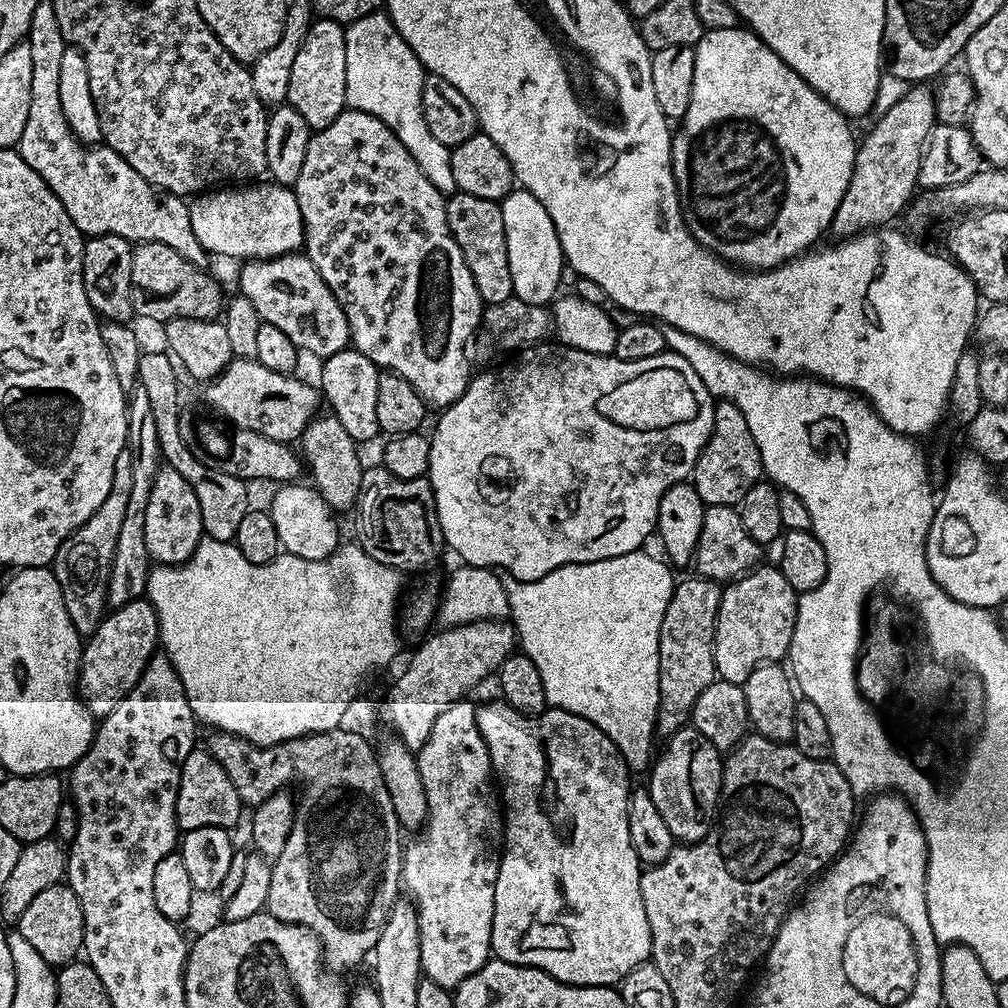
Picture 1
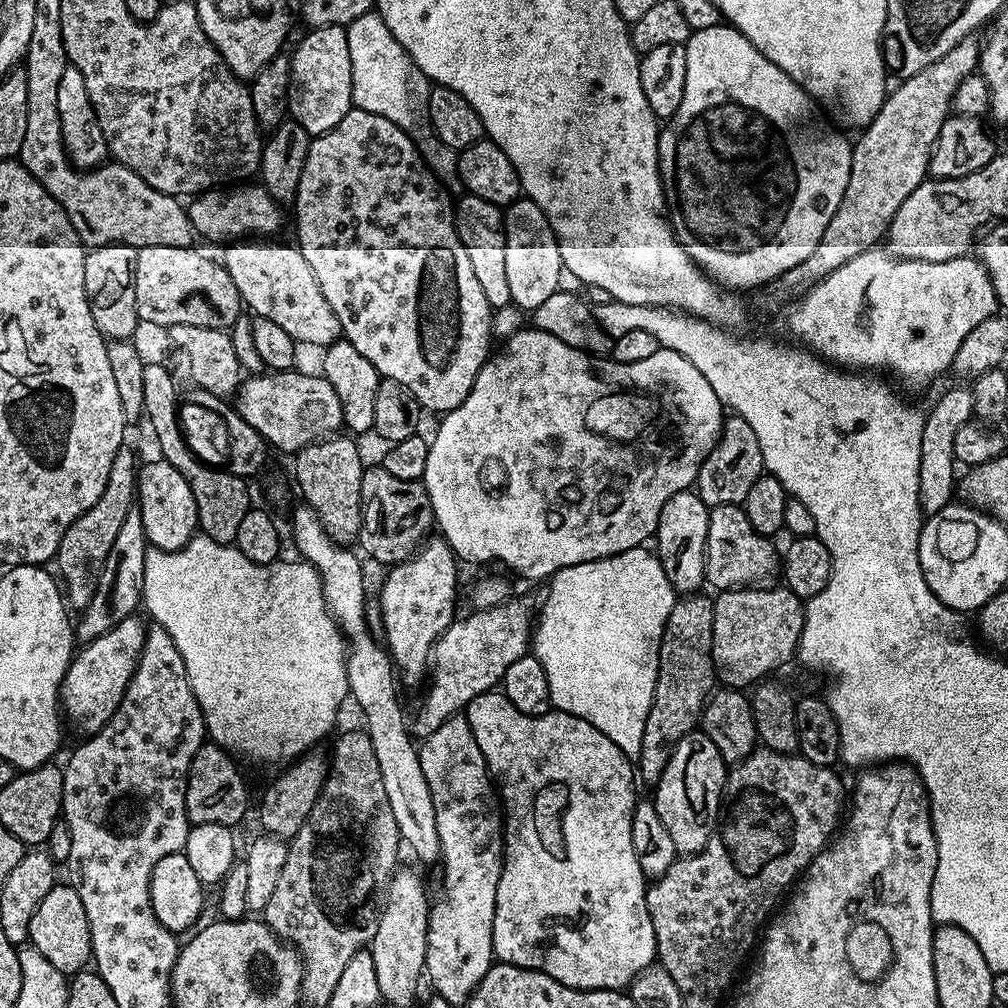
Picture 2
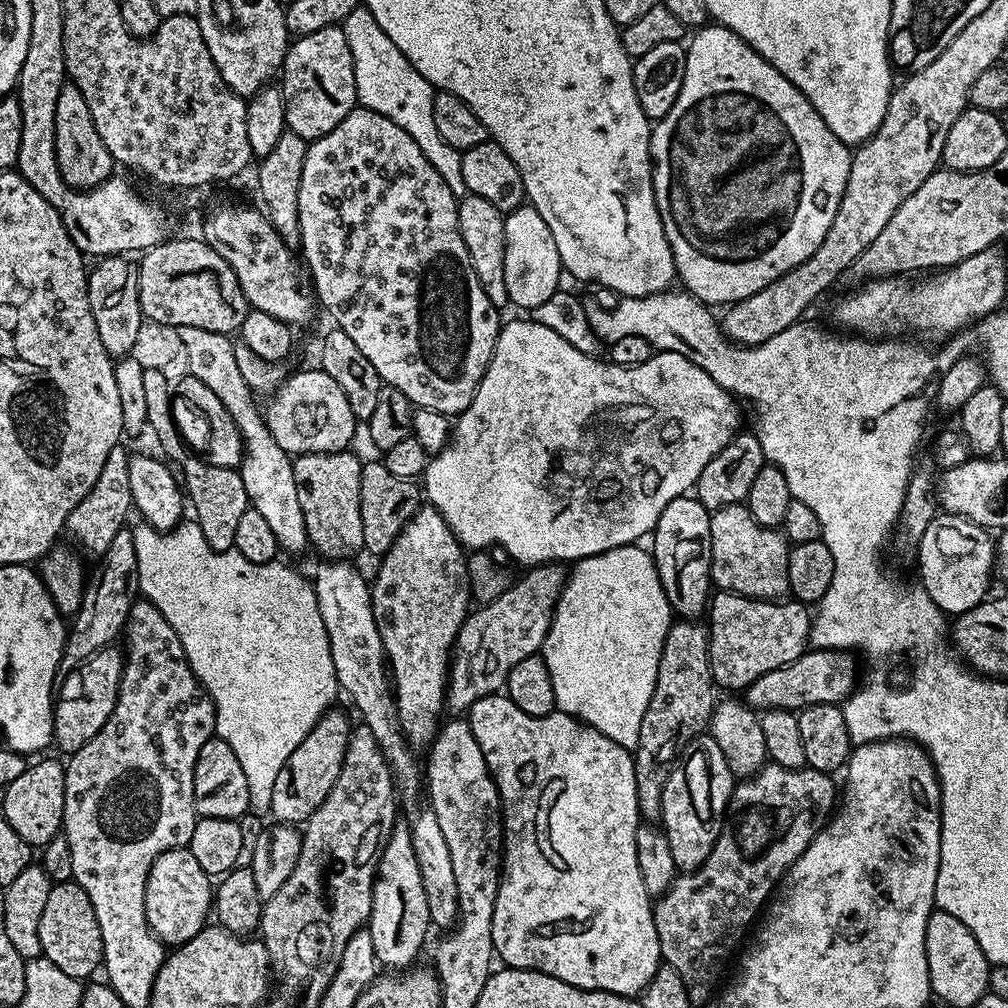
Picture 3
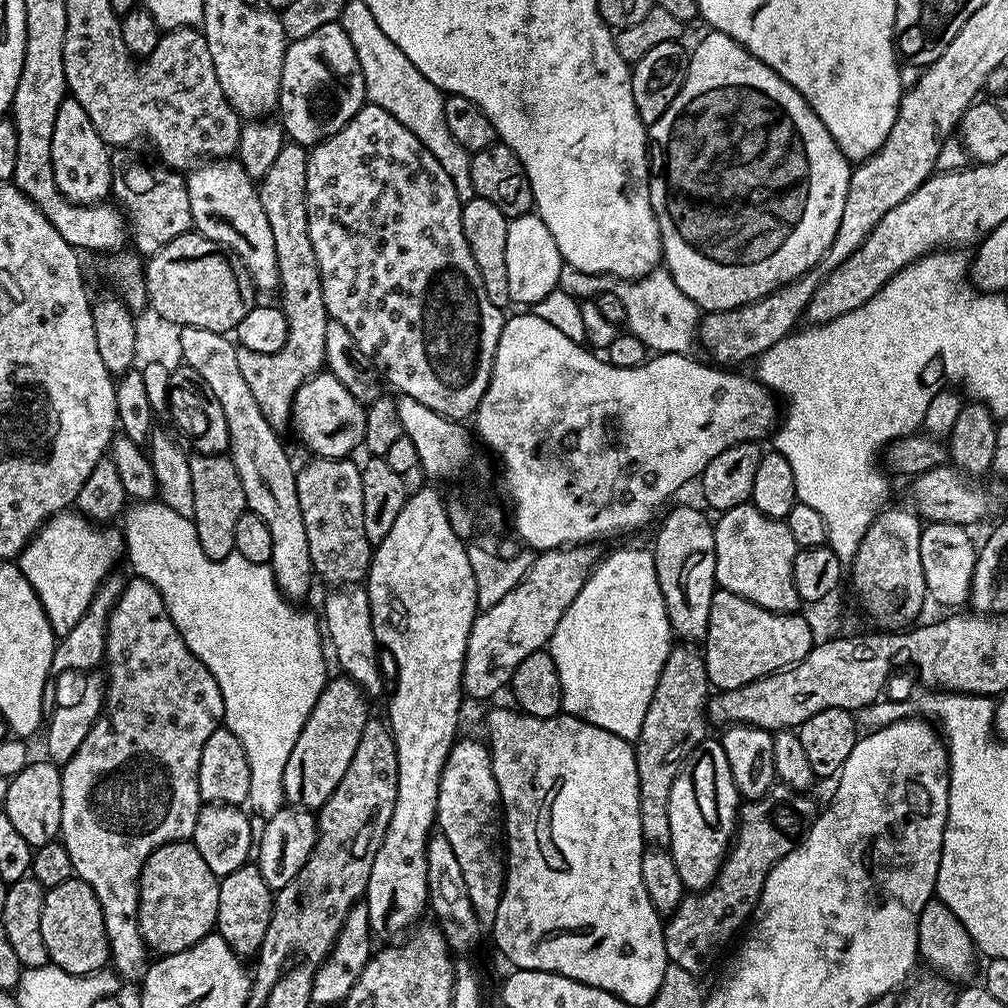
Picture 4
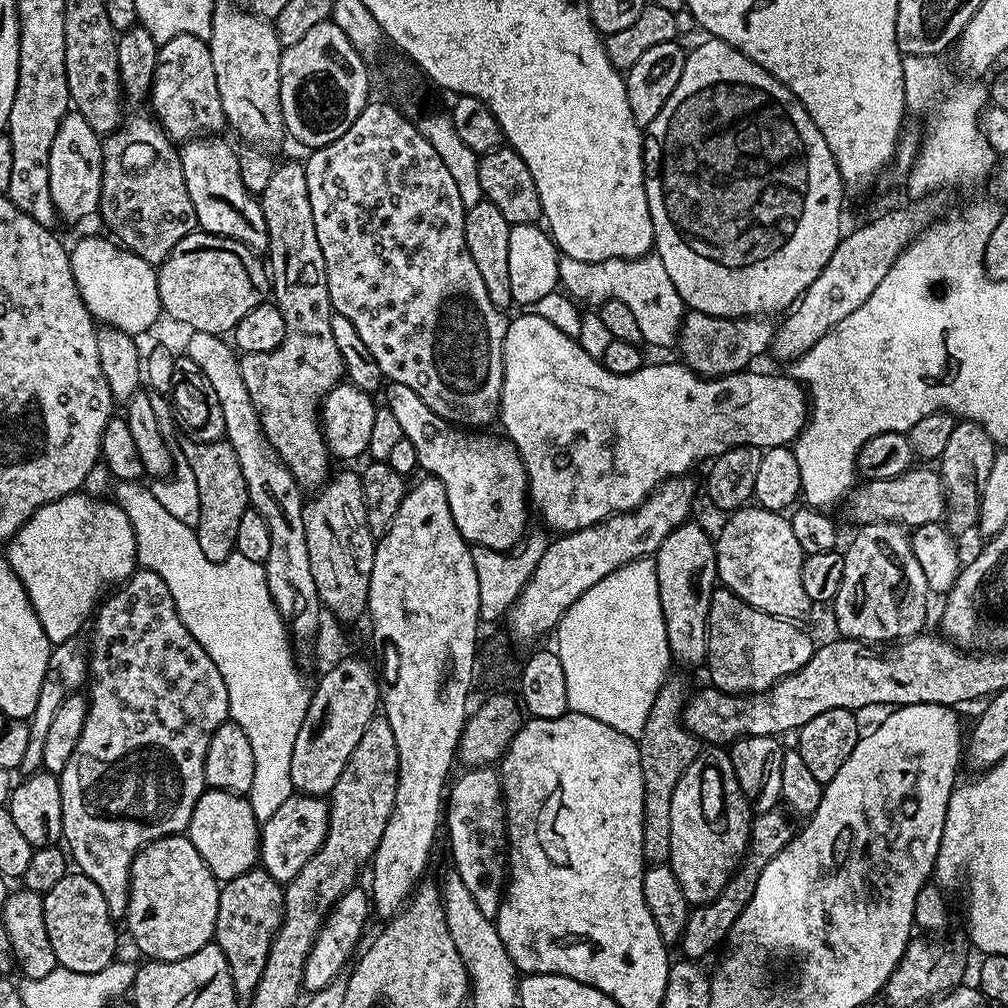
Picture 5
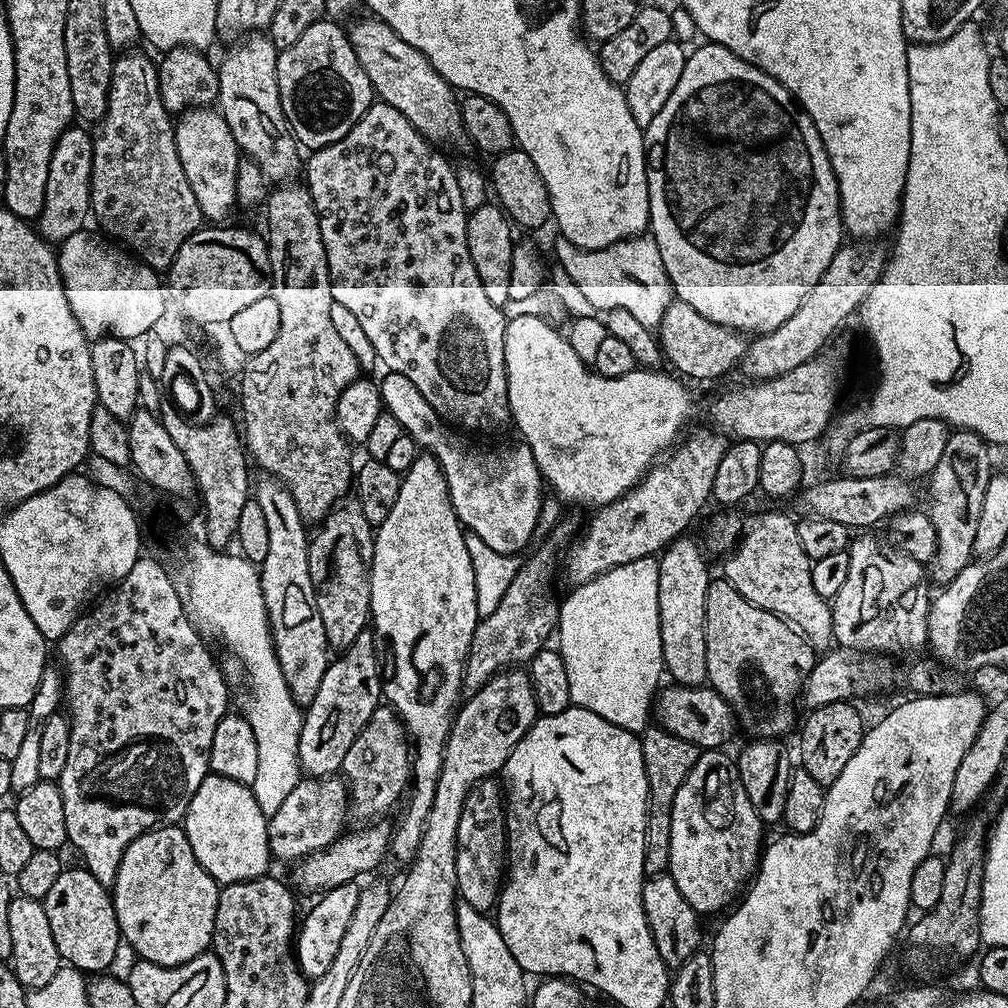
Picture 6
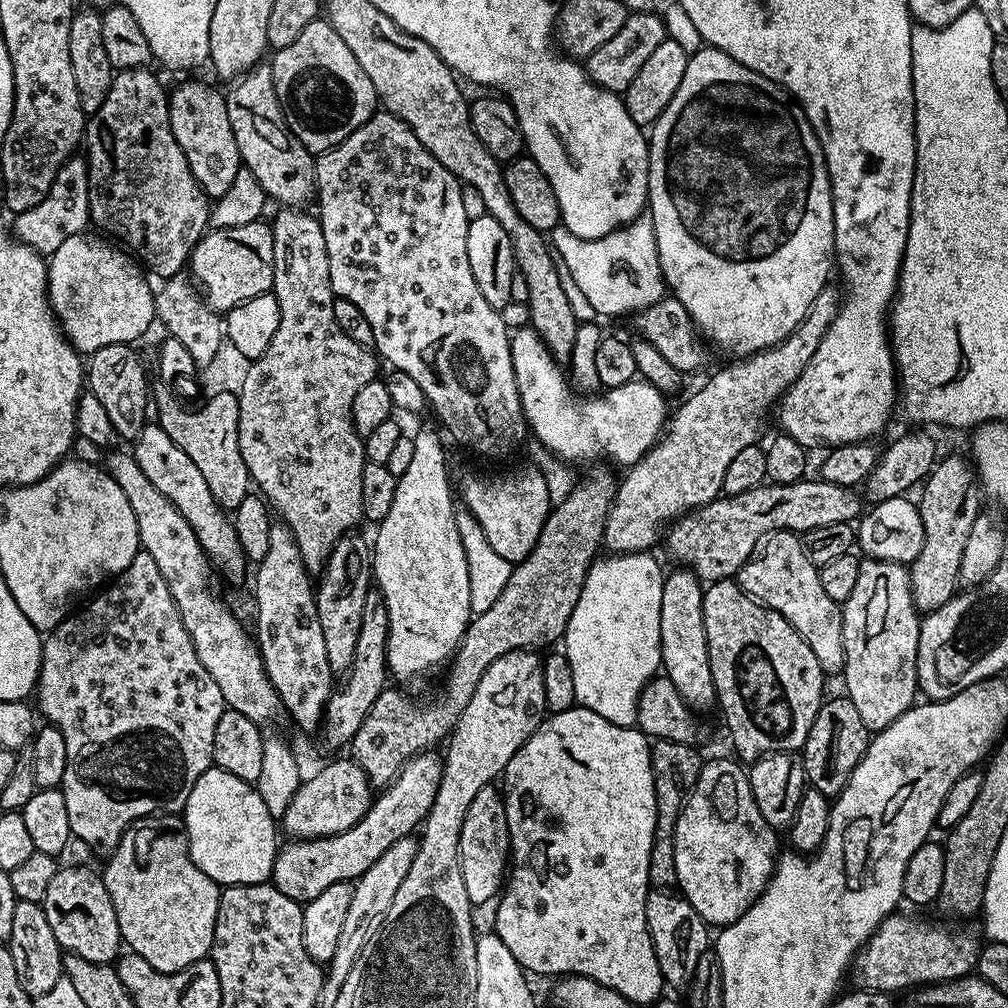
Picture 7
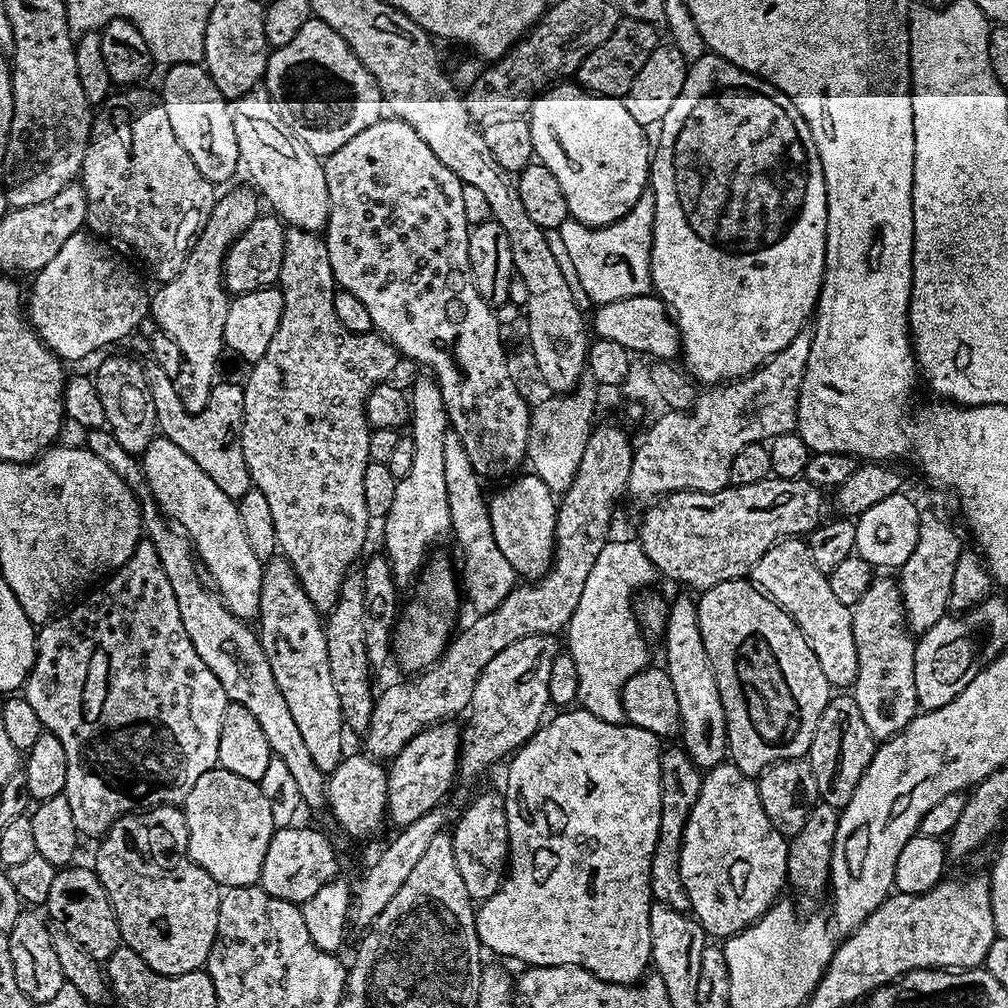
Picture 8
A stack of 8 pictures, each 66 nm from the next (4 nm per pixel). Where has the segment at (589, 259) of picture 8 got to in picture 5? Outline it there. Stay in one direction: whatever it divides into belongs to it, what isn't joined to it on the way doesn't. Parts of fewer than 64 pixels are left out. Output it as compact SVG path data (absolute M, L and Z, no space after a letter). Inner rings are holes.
M649 254L639 256L636 260L582 262L561 255L560 284L568 287L568 292L574 299L585 300L588 306L602 305L608 299L621 299L630 306L631 313L637 318L645 345L653 344L656 348L664 348L667 344L677 343L686 305L674 282L670 282L670 274L666 274L666 266L662 266L659 256Z

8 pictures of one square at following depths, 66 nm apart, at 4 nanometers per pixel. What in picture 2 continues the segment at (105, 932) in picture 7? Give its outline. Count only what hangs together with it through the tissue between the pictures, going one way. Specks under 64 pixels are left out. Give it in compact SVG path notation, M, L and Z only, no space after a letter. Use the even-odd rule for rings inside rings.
M56 883L50 890L50 894L46 894L46 898L42 898L42 906L38 906L38 910L34 910L34 918L30 918L28 938L31 947L36 948L38 954L42 954L42 958L46 958L46 962L50 962L50 966L54 966L65 974L75 974L83 972L89 967L92 958L92 939L90 938L90 922L86 918L86 906L82 906L79 891L71 883L68 884Z

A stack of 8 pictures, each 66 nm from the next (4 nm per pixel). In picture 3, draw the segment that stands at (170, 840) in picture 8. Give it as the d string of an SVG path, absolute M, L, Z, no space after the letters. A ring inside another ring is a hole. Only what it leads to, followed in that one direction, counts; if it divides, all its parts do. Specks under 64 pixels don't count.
M191 847L166 850L150 866L150 874L146 878L146 920L153 934L166 946L179 946L190 942L206 927L207 918L214 908L213 877L198 866L198 858L194 858Z

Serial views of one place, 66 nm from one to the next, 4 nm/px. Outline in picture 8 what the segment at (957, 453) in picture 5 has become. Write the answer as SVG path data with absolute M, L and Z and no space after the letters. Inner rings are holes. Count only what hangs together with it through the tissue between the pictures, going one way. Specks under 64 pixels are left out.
M921 511L918 546L914 546L914 554L910 554L910 558L906 558L906 562L898 569L904 623L907 624L909 632L919 634L930 630L930 626L949 615L950 585L961 551L960 536L952 529L951 522L936 512Z

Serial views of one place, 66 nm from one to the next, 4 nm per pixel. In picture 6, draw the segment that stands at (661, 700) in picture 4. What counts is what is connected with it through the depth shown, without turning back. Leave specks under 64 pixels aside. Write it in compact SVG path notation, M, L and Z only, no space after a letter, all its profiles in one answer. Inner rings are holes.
M649 726L640 736L642 758L646 762L648 775L648 821L646 822L646 850L644 851L645 873L655 874L667 872L670 862L670 822L672 821L672 807L674 798L686 782L686 774L698 762L701 748L690 742L682 742L674 734L659 726Z

